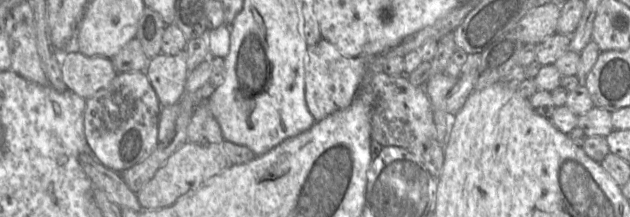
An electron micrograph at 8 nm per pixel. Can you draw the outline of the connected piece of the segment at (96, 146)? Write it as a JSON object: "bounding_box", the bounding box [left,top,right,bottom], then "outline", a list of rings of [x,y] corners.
{"bounding_box":[84,71,161,173],"outline":[[[145,71],[118,73],[108,87],[86,99],[84,132],[95,158],[118,173],[146,159],[159,144],[161,109]]]}

